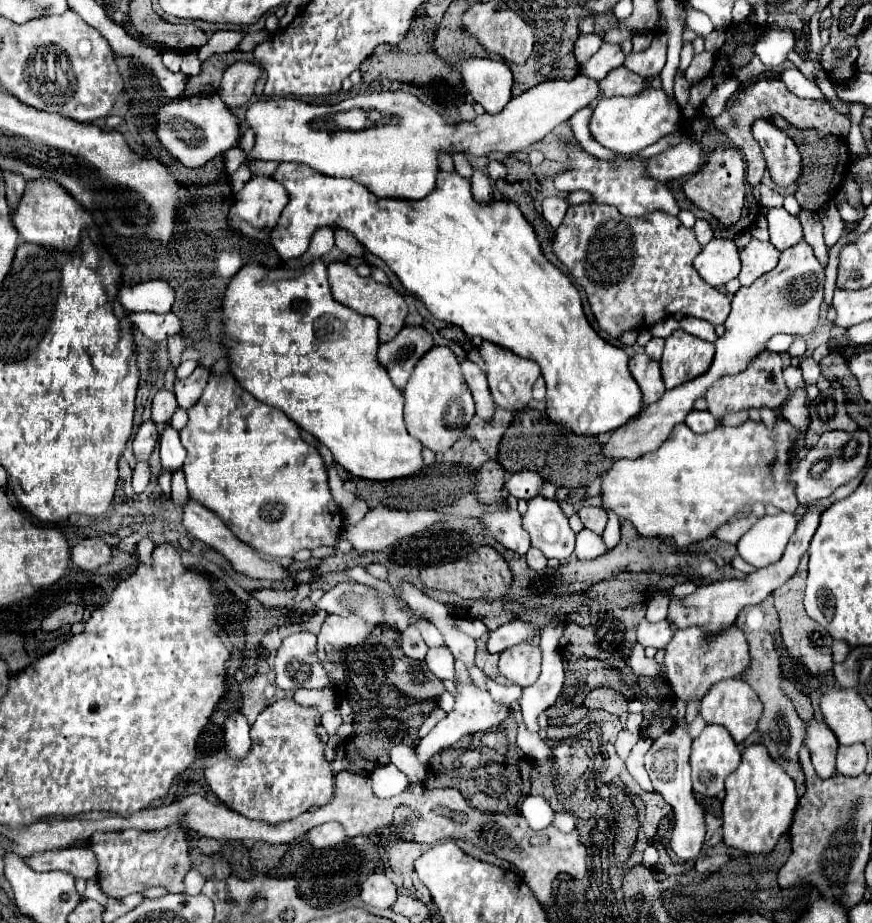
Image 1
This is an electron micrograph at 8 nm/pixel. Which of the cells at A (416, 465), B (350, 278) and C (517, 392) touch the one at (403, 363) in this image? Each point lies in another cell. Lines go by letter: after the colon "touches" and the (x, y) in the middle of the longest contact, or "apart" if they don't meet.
A: touches (386, 370)
B: touches (394, 336)
C: apart

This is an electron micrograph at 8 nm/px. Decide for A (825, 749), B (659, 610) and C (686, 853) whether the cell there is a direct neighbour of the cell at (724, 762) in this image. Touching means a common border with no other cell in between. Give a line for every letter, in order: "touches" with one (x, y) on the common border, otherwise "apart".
A: apart
B: apart
C: touches (690, 769)

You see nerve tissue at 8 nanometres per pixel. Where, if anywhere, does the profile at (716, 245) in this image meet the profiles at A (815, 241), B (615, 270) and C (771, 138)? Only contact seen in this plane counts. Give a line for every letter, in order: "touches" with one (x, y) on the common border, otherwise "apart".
A: apart
B: touches (699, 273)
C: apart

